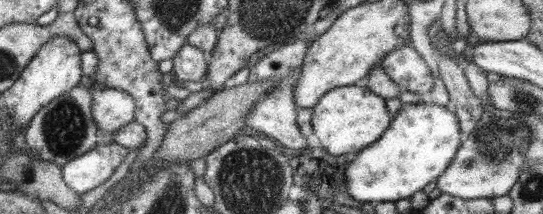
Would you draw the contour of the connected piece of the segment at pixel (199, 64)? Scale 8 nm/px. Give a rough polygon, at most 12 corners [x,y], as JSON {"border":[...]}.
{"border":[[188,41],[172,58],[171,77],[183,85],[203,81],[207,56]]}

